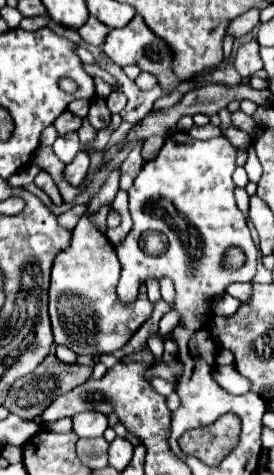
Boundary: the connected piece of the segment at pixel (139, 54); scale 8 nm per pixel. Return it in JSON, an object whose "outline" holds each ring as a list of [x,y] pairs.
{"outline":[[[134,16],[130,24],[126,24],[124,28],[116,28],[116,30],[110,30],[110,34],[106,36],[104,44],[102,44],[102,50],[104,54],[116,62],[118,66],[128,66],[128,64],[136,64],[140,66],[144,72],[150,72],[158,78],[160,86],[164,88],[170,88],[170,86],[176,86],[180,80],[172,74],[172,52],[170,48],[160,40],[156,38],[150,28],[144,24],[142,16]]]}

